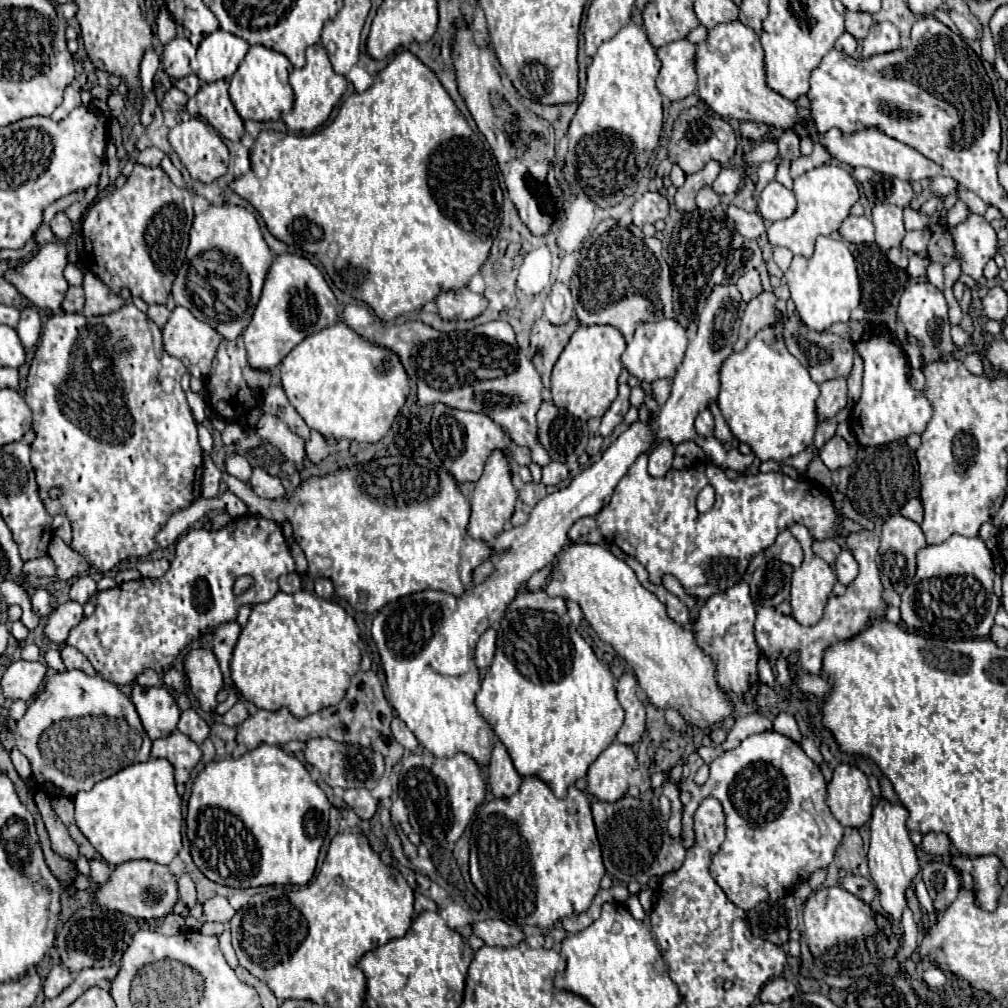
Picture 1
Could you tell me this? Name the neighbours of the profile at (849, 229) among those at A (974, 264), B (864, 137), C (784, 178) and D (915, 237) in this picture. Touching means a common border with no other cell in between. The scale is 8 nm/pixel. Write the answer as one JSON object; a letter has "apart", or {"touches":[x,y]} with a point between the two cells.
{"A":"apart","B":"apart","C":"apart","D":"apart"}

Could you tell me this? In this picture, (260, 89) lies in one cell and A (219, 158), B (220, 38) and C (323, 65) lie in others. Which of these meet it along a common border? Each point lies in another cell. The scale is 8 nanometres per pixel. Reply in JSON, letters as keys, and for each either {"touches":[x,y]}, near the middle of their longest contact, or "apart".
{"A":"apart","B":{"touches":[240,63]},"C":{"touches":[293,94]}}

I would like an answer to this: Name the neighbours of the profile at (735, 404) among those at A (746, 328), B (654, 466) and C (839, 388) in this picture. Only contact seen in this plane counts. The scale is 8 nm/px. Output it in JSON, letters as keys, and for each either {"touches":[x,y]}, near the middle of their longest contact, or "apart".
{"A":{"touches":[751,339]},"B":"apart","C":{"touches":[815,403]}}

